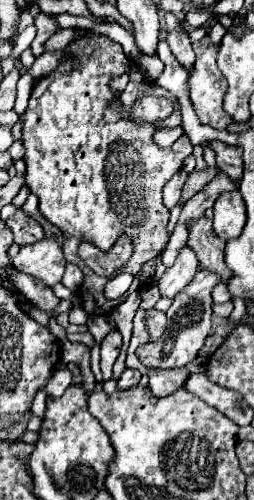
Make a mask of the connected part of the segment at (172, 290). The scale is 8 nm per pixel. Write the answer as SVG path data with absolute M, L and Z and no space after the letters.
M183 248L175 260L175 264L171 268L167 268L167 272L157 280L157 286L161 288L161 296L163 298L175 298L177 292L193 280L197 272L197 258L193 254L191 248Z

